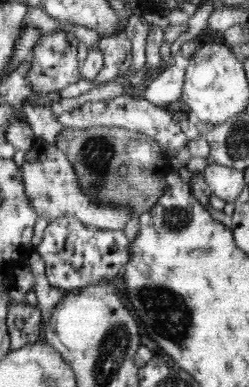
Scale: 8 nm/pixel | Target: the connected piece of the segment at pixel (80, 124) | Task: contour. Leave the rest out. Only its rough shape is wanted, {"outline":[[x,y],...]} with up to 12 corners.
{"outline":[[131,94],[57,116],[70,129],[118,126],[155,138],[172,156],[188,146],[166,108]]}

